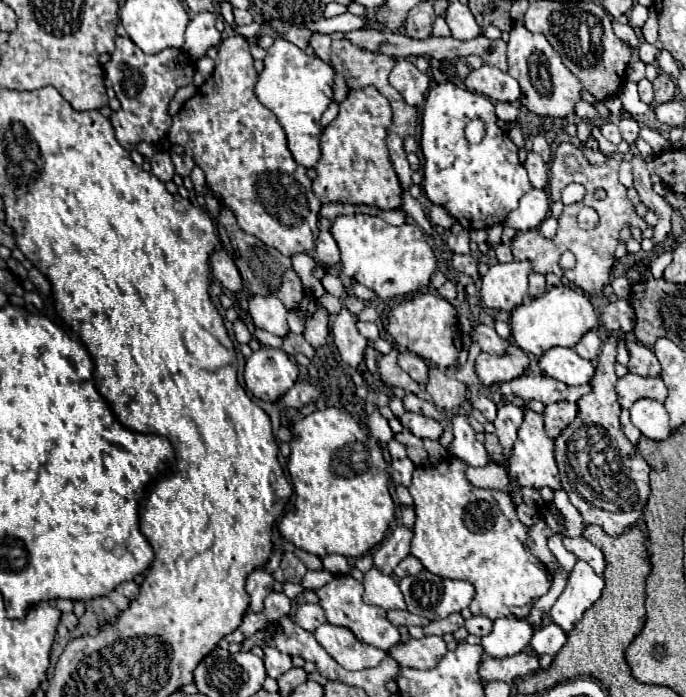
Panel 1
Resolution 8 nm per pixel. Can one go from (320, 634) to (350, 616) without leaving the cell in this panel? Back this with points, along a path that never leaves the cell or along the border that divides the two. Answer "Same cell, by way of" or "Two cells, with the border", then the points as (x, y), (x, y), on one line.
Two cells, with the border (327, 622), (332, 625), (348, 628), (354, 633), (357, 640), (372, 645), (372, 647), (382, 649), (387, 654)

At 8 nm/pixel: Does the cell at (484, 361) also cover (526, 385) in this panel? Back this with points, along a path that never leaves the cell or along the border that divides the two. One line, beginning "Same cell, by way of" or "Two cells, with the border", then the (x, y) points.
Two cells, with the border (489, 390), (498, 383), (512, 381), (512, 379), (515, 379), (516, 377), (521, 377), (524, 374)

